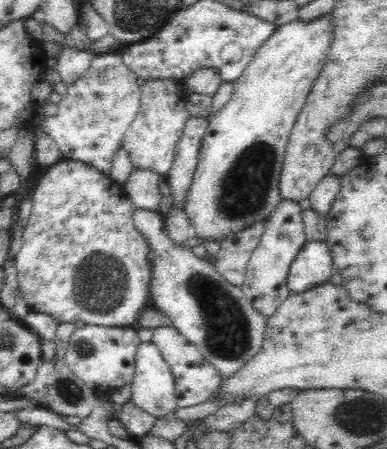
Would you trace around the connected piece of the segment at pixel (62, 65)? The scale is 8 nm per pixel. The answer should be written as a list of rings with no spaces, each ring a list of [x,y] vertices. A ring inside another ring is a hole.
[[[63,46],[59,51],[56,59],[57,66],[54,73],[58,78],[65,82],[68,87],[77,79],[85,76],[89,70],[95,55],[87,49],[79,49]]]

